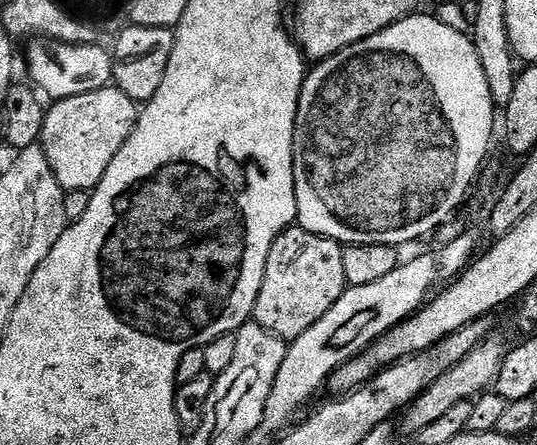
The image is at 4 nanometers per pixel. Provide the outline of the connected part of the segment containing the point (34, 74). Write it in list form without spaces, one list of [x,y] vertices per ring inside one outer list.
[[[46,37],[32,38],[27,45],[27,71],[32,79],[30,82],[48,100],[93,93],[112,82],[111,51],[108,48],[99,47],[95,43],[58,43],[55,39]]]

